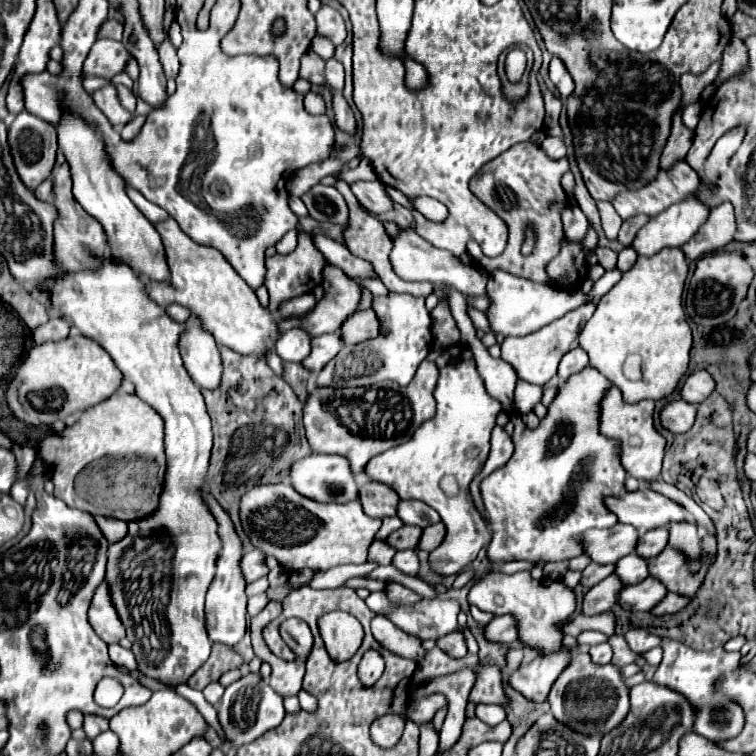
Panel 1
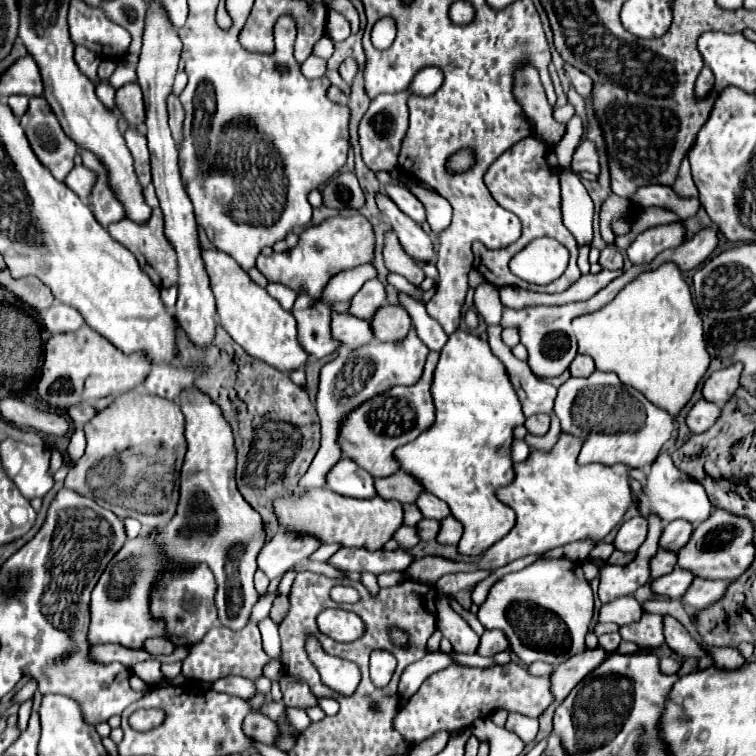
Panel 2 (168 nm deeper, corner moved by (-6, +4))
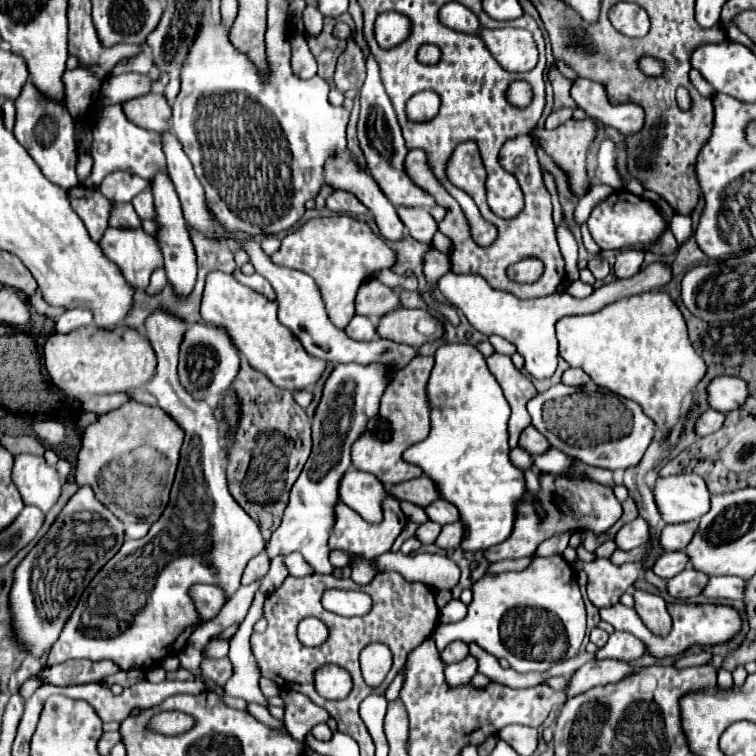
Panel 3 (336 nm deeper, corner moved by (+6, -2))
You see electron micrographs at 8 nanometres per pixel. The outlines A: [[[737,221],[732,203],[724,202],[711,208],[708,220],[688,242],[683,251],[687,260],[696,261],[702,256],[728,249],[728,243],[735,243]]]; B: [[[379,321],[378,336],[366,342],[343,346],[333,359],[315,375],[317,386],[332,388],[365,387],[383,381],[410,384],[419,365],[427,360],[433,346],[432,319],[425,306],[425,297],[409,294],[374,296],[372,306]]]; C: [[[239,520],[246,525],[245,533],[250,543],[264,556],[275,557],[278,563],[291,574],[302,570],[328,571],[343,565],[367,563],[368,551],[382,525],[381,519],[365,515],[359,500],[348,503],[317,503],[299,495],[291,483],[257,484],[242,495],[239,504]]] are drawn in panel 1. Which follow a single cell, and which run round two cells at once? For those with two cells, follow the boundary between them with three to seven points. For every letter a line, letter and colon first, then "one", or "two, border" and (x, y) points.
A: one
B: one
C: one

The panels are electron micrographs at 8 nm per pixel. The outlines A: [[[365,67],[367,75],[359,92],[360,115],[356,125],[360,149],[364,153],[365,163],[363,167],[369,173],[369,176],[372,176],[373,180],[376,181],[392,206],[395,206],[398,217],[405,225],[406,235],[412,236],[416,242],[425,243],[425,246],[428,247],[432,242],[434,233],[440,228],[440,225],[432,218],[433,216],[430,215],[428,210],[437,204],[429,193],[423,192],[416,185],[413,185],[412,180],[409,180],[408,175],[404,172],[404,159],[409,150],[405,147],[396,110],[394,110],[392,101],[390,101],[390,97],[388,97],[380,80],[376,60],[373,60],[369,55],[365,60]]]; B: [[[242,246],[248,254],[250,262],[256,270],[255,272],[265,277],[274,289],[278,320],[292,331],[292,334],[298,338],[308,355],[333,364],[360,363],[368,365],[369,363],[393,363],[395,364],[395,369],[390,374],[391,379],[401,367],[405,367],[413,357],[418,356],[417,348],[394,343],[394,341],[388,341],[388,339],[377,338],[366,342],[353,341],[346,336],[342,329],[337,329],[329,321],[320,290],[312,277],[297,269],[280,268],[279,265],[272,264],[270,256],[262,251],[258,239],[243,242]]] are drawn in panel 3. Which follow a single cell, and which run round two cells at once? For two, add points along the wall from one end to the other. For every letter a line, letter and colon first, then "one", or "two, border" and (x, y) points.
A: two, border (395, 206), (419, 206), (427, 209)
B: one

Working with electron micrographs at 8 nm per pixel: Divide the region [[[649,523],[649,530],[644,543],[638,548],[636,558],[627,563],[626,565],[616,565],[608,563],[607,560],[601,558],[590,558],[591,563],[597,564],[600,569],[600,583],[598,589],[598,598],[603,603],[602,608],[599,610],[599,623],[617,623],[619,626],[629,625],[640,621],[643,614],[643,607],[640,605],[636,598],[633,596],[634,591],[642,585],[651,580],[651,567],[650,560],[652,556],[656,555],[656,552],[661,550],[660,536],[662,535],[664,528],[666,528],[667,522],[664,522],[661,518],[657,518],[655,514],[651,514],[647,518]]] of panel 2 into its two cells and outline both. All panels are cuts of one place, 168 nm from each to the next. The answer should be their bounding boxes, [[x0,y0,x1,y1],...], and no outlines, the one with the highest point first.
[[590,514,667,604],[599,595,643,626]]

